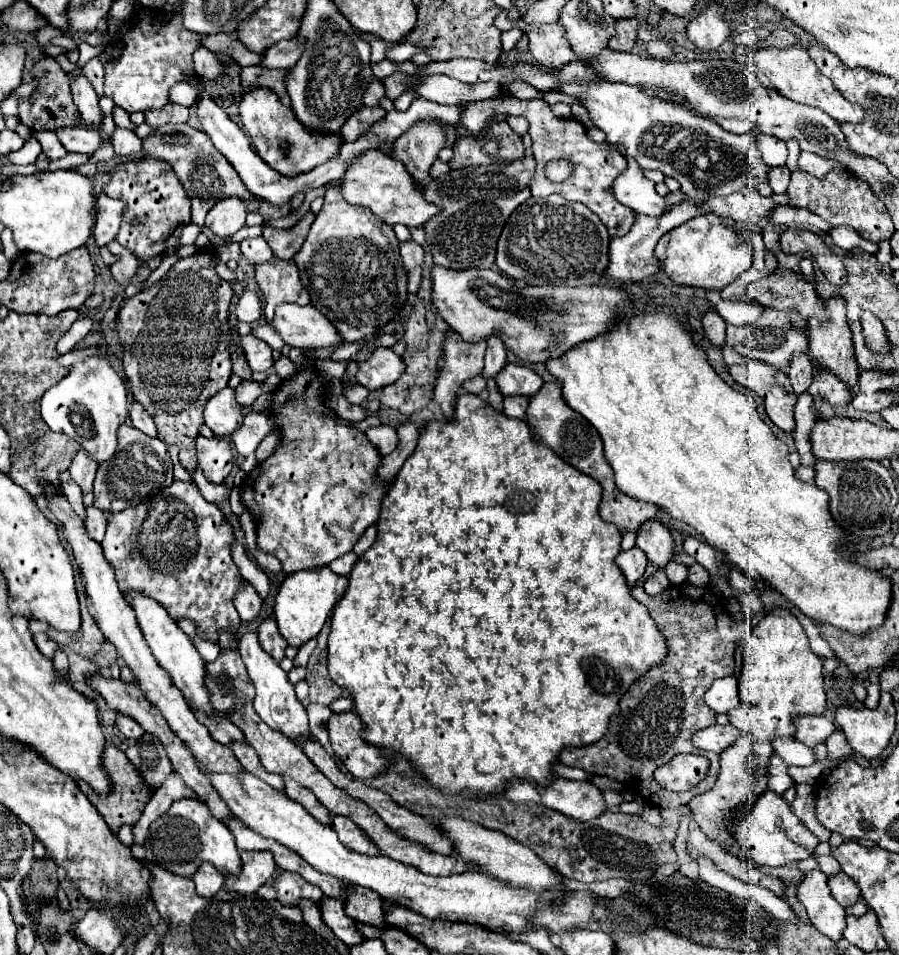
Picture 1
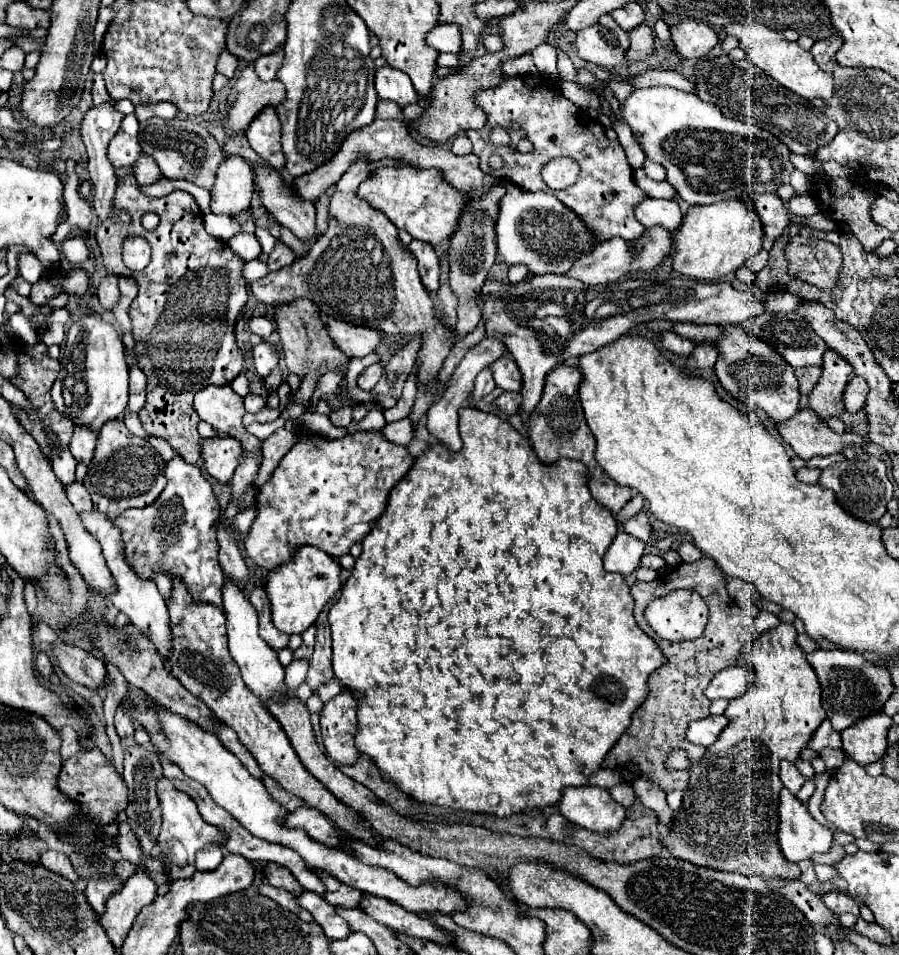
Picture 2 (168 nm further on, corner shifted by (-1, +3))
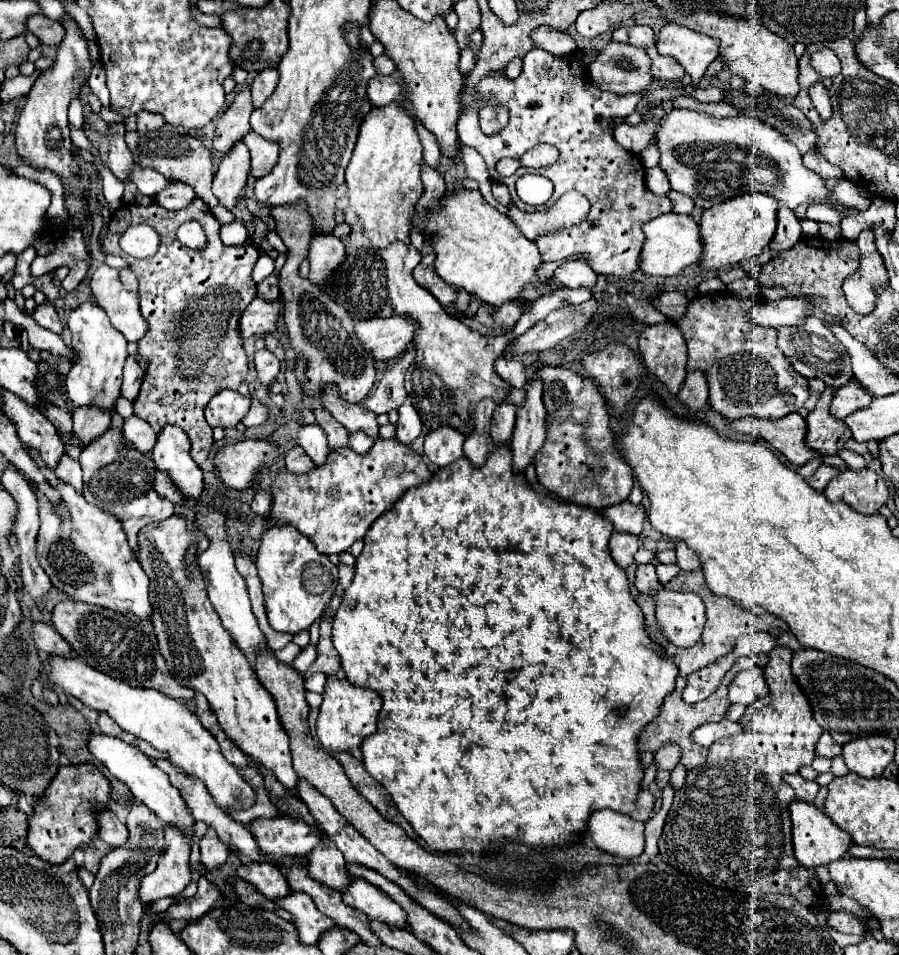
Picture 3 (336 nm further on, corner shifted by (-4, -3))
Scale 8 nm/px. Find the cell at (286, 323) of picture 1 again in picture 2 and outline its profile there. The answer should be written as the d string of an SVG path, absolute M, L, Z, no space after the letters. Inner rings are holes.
M333 318L327 324L327 332L335 342L335 346L339 346L341 352L349 358L367 356L383 342L383 334L377 328L357 326L357 324L349 324Z

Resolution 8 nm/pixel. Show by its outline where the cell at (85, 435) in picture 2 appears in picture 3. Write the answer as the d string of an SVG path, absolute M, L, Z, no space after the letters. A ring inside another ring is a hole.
M94 406L76 408L72 418L74 418L74 434L80 434L80 438L88 438L88 444L100 438L110 428L110 414L100 412Z

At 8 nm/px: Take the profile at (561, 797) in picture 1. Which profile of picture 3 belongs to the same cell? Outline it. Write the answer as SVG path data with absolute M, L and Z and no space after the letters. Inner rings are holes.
M596 810L588 818L586 834L592 842L614 856L638 858L644 852L644 822L614 810Z

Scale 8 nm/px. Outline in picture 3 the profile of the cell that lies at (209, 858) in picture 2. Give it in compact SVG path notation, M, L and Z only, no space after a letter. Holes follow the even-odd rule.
M208 828L208 832L200 840L200 858L202 858L202 864L208 870L216 870L216 868L220 868L228 860L228 854L230 852L224 848L224 844L216 838L216 832L212 828Z

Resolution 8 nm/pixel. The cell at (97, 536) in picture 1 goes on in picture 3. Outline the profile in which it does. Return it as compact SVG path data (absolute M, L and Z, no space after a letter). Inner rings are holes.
M64 456L56 468L56 476L66 480L70 486L74 486L78 490L78 494L82 494L82 468L76 460Z

